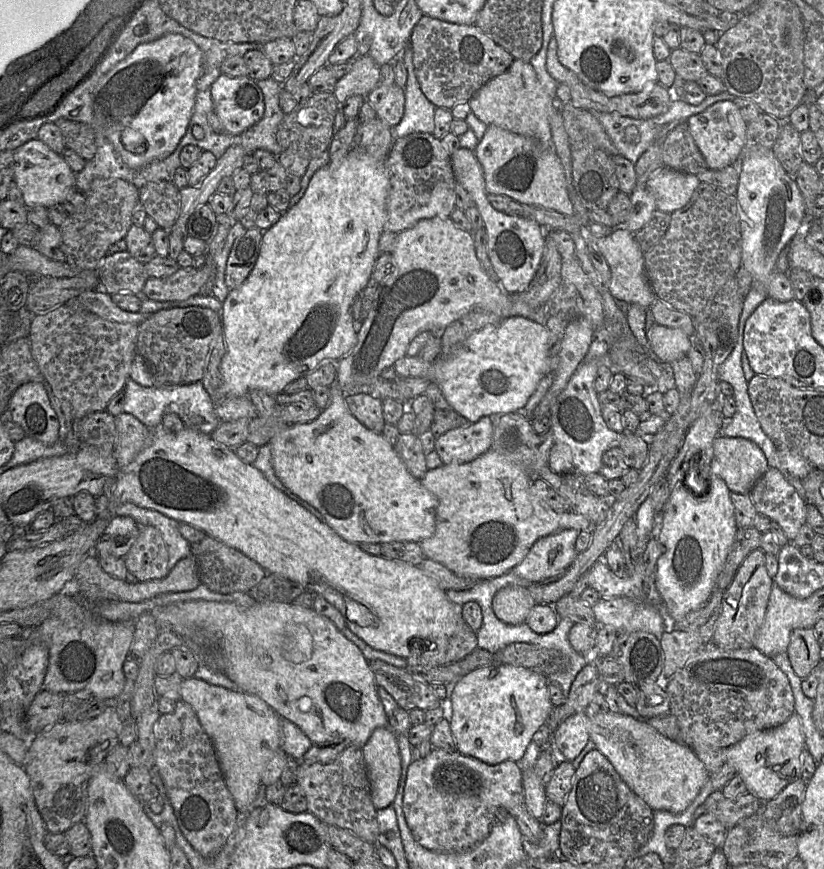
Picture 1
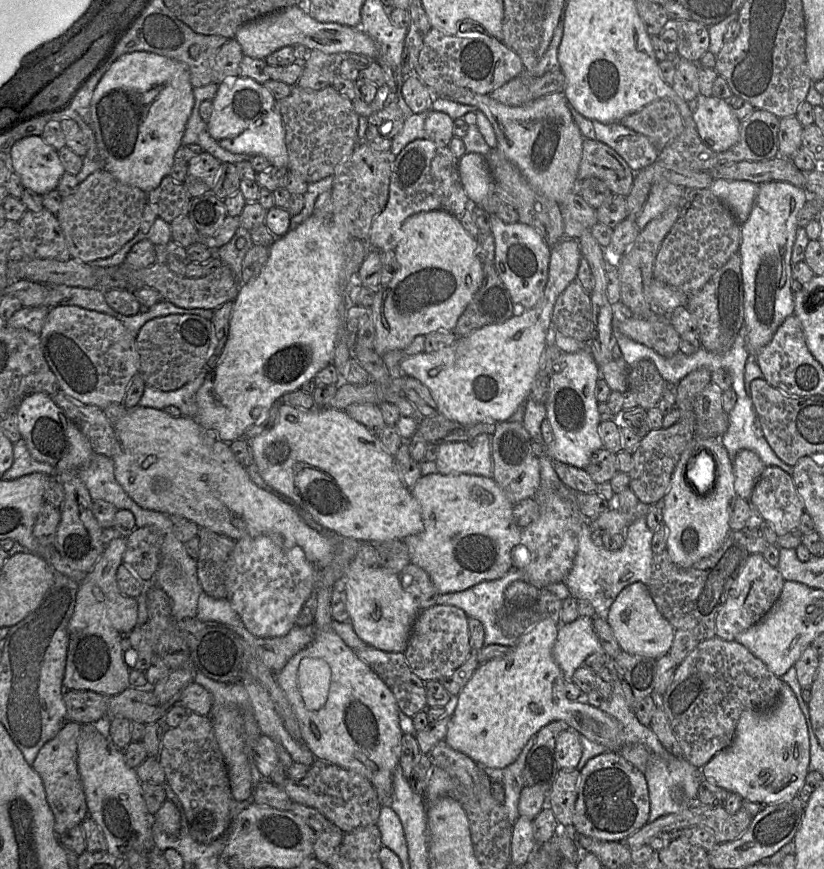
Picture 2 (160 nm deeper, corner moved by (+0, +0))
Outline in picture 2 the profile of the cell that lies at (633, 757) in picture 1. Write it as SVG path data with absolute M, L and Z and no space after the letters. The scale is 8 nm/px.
M544 619L522 634L511 652L480 664L458 695L458 703L448 725L443 740L479 766L504 769L512 764L533 734L556 720L565 721L592 742L605 746L608 751L619 752L624 744L622 724L613 716L590 705L588 702L571 701L565 694L565 677L553 657L553 646L559 624L552 619Z

